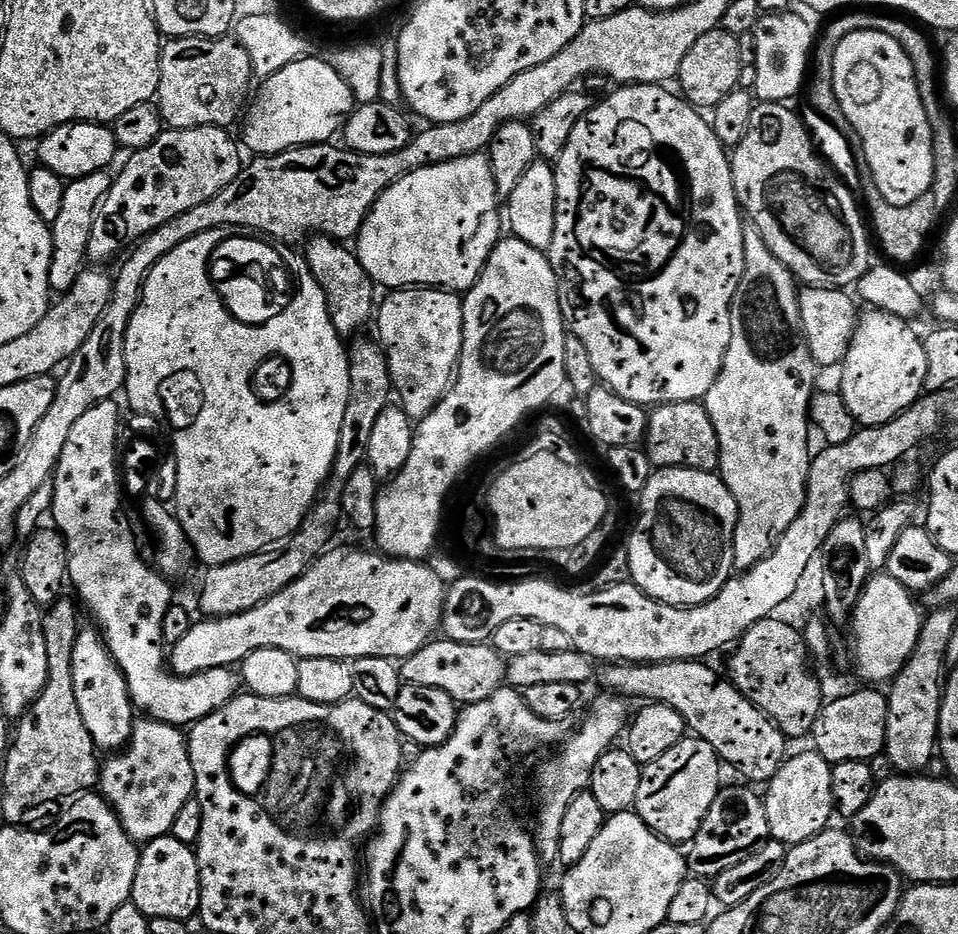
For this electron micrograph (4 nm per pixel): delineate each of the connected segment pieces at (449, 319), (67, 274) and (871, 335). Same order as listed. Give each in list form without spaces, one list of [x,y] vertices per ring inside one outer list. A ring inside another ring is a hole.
[[[417,286],[415,288],[401,288],[392,290],[387,293],[388,296],[384,301],[379,301],[378,311],[374,316],[374,328],[380,331],[378,335],[378,343],[384,350],[385,356],[388,358],[388,372],[392,375],[392,386],[395,395],[398,397],[398,403],[401,408],[406,410],[406,414],[414,422],[419,422],[423,416],[430,414],[434,410],[434,406],[444,397],[444,393],[448,391],[456,370],[456,363],[460,360],[460,351],[462,350],[462,326],[464,325],[464,302],[457,293],[447,291],[443,288],[425,288]]]
[[[105,170],[86,174],[86,178],[69,180],[65,183],[62,194],[62,211],[58,218],[50,225],[52,230],[52,261],[50,262],[49,289],[53,293],[63,294],[78,282],[81,272],[85,271],[88,260],[88,243],[90,230],[94,230],[94,218],[100,209],[101,202],[110,190],[114,176],[111,171]]]
[[[868,310],[859,317],[840,372],[838,391],[857,425],[873,428],[890,422],[920,399],[926,382],[926,350],[909,321]]]

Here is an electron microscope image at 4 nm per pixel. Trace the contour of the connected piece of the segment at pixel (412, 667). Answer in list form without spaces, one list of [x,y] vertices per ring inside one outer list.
[[[433,638],[422,650],[407,656],[399,665],[400,678],[404,684],[431,686],[450,694],[457,705],[477,704],[501,688],[506,680],[506,661],[492,649],[491,643],[471,644],[454,642],[447,638]]]

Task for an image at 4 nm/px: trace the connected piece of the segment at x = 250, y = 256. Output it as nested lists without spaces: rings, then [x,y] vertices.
[[[233,235],[232,239],[216,247],[210,275],[217,294],[224,299],[224,305],[232,311],[234,318],[243,324],[264,324],[267,320],[278,318],[278,314],[286,310],[290,299],[290,272],[285,257],[279,256],[271,248],[271,243],[260,238],[247,240],[244,236],[247,235]]]

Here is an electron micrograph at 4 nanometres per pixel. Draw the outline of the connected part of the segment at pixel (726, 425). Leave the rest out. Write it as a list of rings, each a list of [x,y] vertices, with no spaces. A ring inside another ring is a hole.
[[[751,222],[745,223],[744,273],[738,282],[738,290],[732,299],[732,309],[730,310],[730,346],[726,350],[724,365],[714,382],[714,386],[710,386],[710,390],[702,401],[705,410],[710,414],[710,422],[714,422],[714,430],[718,434],[718,446],[720,447],[718,475],[730,490],[730,494],[738,506],[738,522],[734,530],[734,558],[736,559],[735,567],[740,570],[752,568],[758,561],[765,560],[770,555],[774,550],[774,546],[778,546],[782,534],[786,534],[786,530],[790,530],[791,524],[794,523],[794,518],[798,518],[798,514],[802,510],[804,499],[806,498],[808,471],[812,465],[813,458],[813,453],[811,451],[808,452],[808,428],[810,432],[808,406],[812,402],[812,393],[817,391],[818,388],[818,384],[816,384],[818,365],[814,362],[812,351],[808,349],[808,342],[804,339],[803,335],[804,331],[800,325],[800,288],[798,287],[796,277],[792,275],[791,270],[785,264],[778,262],[778,258],[774,258],[774,254],[766,246],[766,242],[761,238],[757,228]]]

